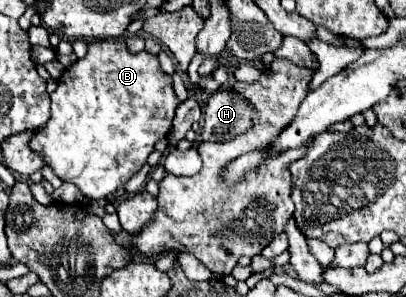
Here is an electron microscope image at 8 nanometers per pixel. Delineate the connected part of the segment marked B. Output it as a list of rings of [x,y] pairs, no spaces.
[[[110,39],[110,41],[88,41],[88,53],[86,57],[78,59],[76,63],[72,63],[64,73],[62,77],[58,79],[58,87],[56,91],[50,95],[52,97],[52,117],[46,125],[42,125],[42,129],[38,129],[30,141],[30,149],[36,151],[38,155],[42,155],[44,159],[44,165],[52,167],[52,171],[62,179],[62,181],[68,181],[68,183],[74,183],[88,199],[104,199],[108,193],[114,193],[116,189],[120,189],[148,159],[148,155],[154,151],[154,143],[158,139],[164,139],[166,133],[170,131],[172,127],[172,119],[174,119],[174,111],[178,107],[178,97],[174,95],[174,89],[172,89],[172,79],[168,75],[164,75],[160,71],[160,65],[158,65],[158,57],[142,51],[142,53],[136,53],[132,55],[128,49],[126,49],[126,43],[124,39]]]

